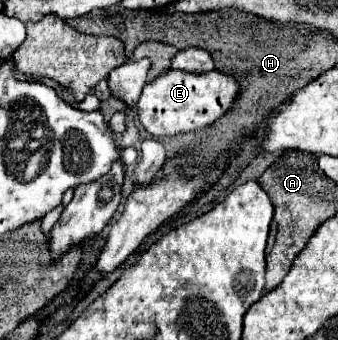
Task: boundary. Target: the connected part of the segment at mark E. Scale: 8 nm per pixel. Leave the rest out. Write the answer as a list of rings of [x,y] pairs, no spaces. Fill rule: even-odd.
[[[170,69],[162,77],[146,83],[146,89],[142,91],[142,97],[136,105],[138,117],[142,127],[154,139],[204,129],[210,127],[220,117],[224,117],[234,107],[240,93],[238,87],[240,85],[232,75],[222,73],[218,69],[212,69],[208,73],[188,73]]]

